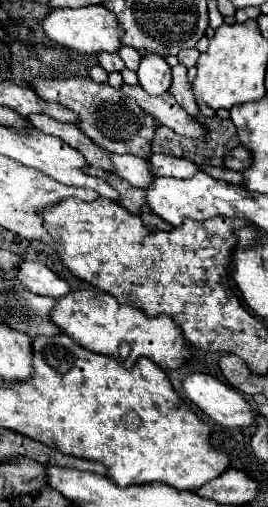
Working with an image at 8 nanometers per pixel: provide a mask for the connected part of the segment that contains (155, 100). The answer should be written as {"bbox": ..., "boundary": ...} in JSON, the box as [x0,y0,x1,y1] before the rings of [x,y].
{"bbox":[121,84,205,138],"boundary":[[[123,84],[121,90],[125,94],[129,94],[129,98],[133,98],[147,114],[151,114],[153,118],[157,118],[159,124],[175,130],[181,136],[189,136],[189,138],[199,138],[205,134],[205,130],[201,128],[201,124],[197,120],[193,120],[177,102],[171,94],[161,94],[161,96],[149,96],[139,84],[131,86],[131,84]]]}

